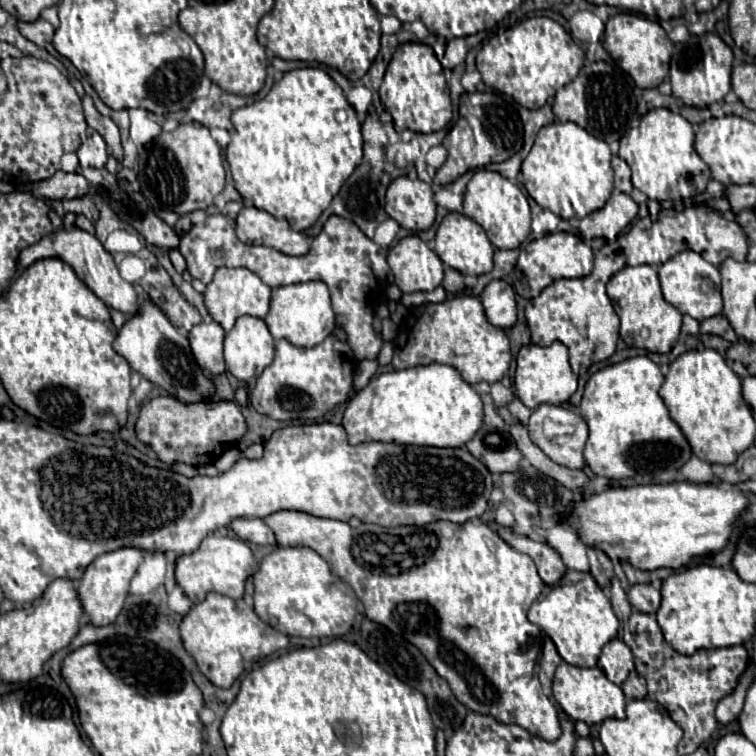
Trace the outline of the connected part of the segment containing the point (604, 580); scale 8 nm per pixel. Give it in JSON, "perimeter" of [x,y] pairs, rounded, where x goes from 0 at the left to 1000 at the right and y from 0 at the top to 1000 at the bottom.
{"perimeter":[[[778,725],[778,738],[780,738],[780,759],[791,770],[794,778],[804,778],[812,765],[812,749],[807,738],[788,725]]]}

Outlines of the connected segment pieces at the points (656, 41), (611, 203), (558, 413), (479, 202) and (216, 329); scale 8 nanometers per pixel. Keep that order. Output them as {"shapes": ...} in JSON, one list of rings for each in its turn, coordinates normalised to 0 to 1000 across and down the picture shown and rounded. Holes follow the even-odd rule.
{"shapes":[[[[821,16],[807,21],[807,26],[802,29],[799,63],[810,74],[810,79],[836,101],[844,116],[868,116],[884,101],[884,85],[892,58],[870,29],[862,29],[847,19]]],[[[815,254],[807,259],[799,275],[770,288],[765,304],[775,317],[799,315],[812,320],[823,304],[841,288],[841,283],[844,283],[844,270],[831,257]]],[[[717,534],[712,537],[698,558],[698,571],[704,585],[735,614],[741,616],[751,616],[751,619],[770,619],[772,616],[772,590],[778,582],[778,563],[775,558],[767,553],[763,540],[751,540],[749,537],[734,538],[730,534]],[[765,548],[765,558],[762,558],[762,571],[759,577],[741,577],[733,582],[725,582],[717,571],[717,558],[720,553],[730,553],[730,556],[741,556],[749,558],[749,553]]],[[[630,225],[614,254],[614,286],[632,294],[656,328],[685,328],[701,310],[701,272],[690,251],[648,225]]],[[[270,426],[251,437],[251,460],[254,468],[267,489],[275,489],[278,495],[296,495],[296,471],[294,471],[294,452],[296,452],[296,437],[288,426]]]]}

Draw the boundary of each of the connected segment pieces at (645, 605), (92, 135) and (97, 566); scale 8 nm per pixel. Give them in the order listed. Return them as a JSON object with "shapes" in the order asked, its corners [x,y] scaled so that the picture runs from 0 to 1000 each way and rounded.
{"shapes":[[[[839,772],[831,780],[833,799],[854,812],[868,812],[873,804],[873,780],[868,780],[862,772]]],[[[116,169],[114,185],[108,188],[108,193],[103,196],[101,204],[106,209],[108,222],[138,222],[140,212],[143,212],[140,190],[138,190],[135,180],[124,169]]],[[[164,722],[159,728],[148,728],[143,733],[130,735],[111,757],[106,775],[103,775],[103,788],[106,796],[111,802],[111,810],[119,817],[119,825],[124,828],[140,828],[148,825],[153,820],[153,815],[159,812],[164,794],[169,788],[169,775],[185,749],[185,743],[190,741],[193,730],[190,728],[180,728],[175,722]]]]}

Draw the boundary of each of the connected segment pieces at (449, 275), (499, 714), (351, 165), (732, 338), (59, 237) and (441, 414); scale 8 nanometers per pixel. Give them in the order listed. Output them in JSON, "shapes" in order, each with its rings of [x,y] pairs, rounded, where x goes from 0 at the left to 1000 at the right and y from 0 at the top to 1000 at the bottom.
{"shapes":[[[[590,352],[585,378],[587,378],[587,384],[595,386],[595,389],[608,389],[608,386],[614,386],[614,365],[611,365],[606,357],[598,357],[598,354]]],[[[381,675],[352,683],[352,693],[362,701],[368,722],[407,722],[418,728],[437,746],[439,757],[466,775],[484,804],[484,815],[548,852],[616,937],[648,944],[664,958],[685,958],[717,979],[735,979],[741,974],[738,942],[733,929],[717,918],[706,886],[717,860],[717,836],[696,817],[720,770],[704,738],[675,725],[646,693],[635,688],[614,693],[582,688],[566,696],[505,698],[476,693],[474,698],[463,698],[460,690]]],[[[423,90],[378,95],[349,132],[315,143],[307,151],[307,164],[312,175],[299,196],[299,212],[304,217],[310,249],[323,265],[333,265],[341,278],[349,278],[362,288],[378,288],[394,307],[418,296],[450,246],[479,214],[479,177],[471,148],[455,130],[452,116]]],[[[942,418],[926,426],[926,442],[947,442],[963,452],[976,452],[976,444],[971,442],[966,426],[958,418]]],[[[101,299],[93,302],[93,304],[79,302],[79,304],[58,312],[53,320],[32,328],[32,331],[26,333],[26,339],[24,339],[24,357],[37,354],[40,349],[45,349],[48,344],[56,344],[56,341],[77,341],[77,344],[93,349],[93,352],[98,354],[101,365],[103,365],[140,405],[153,407],[153,410],[164,413],[167,418],[180,415],[180,410],[183,410],[183,392],[180,392],[180,386],[177,386],[177,378],[169,376],[169,373],[159,365],[159,360],[156,360],[156,354],[153,354],[153,349],[151,349],[148,336],[143,336],[143,333],[138,331],[138,325],[132,323],[132,317],[130,317],[124,310],[116,310],[116,307],[111,307],[111,304],[101,302]]],[[[590,481],[550,484],[495,497],[458,537],[452,563],[463,587],[519,585],[579,593],[614,590],[638,563],[632,519]]]]}

